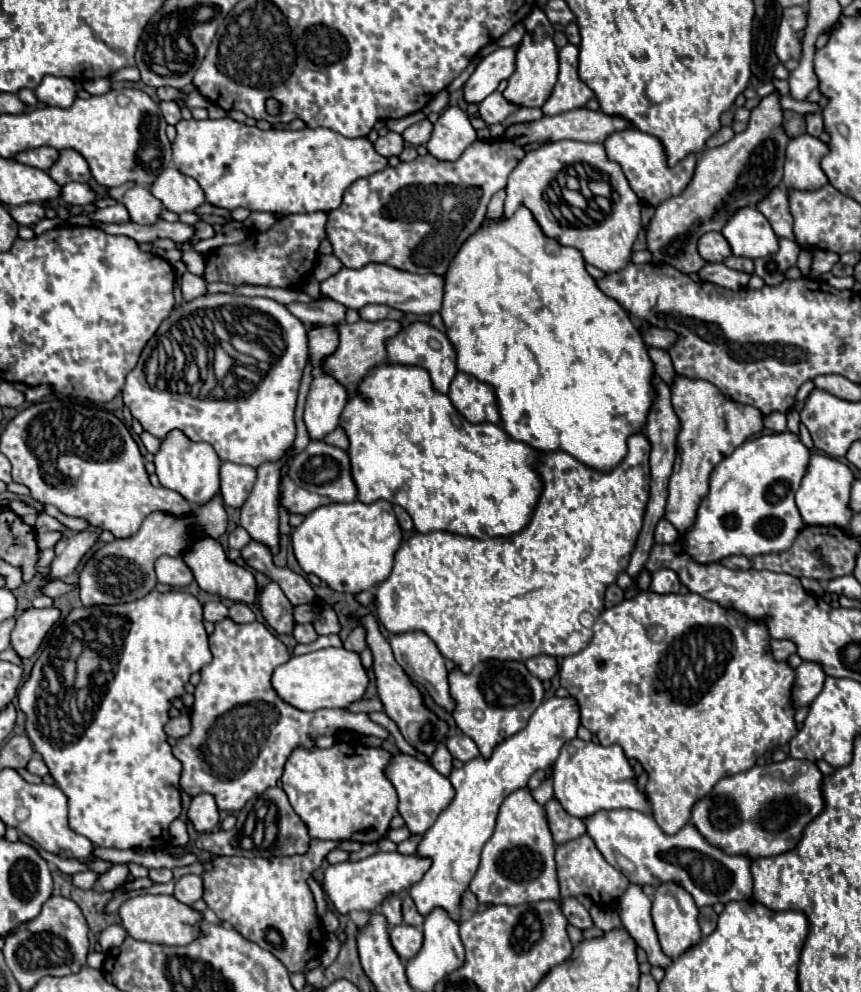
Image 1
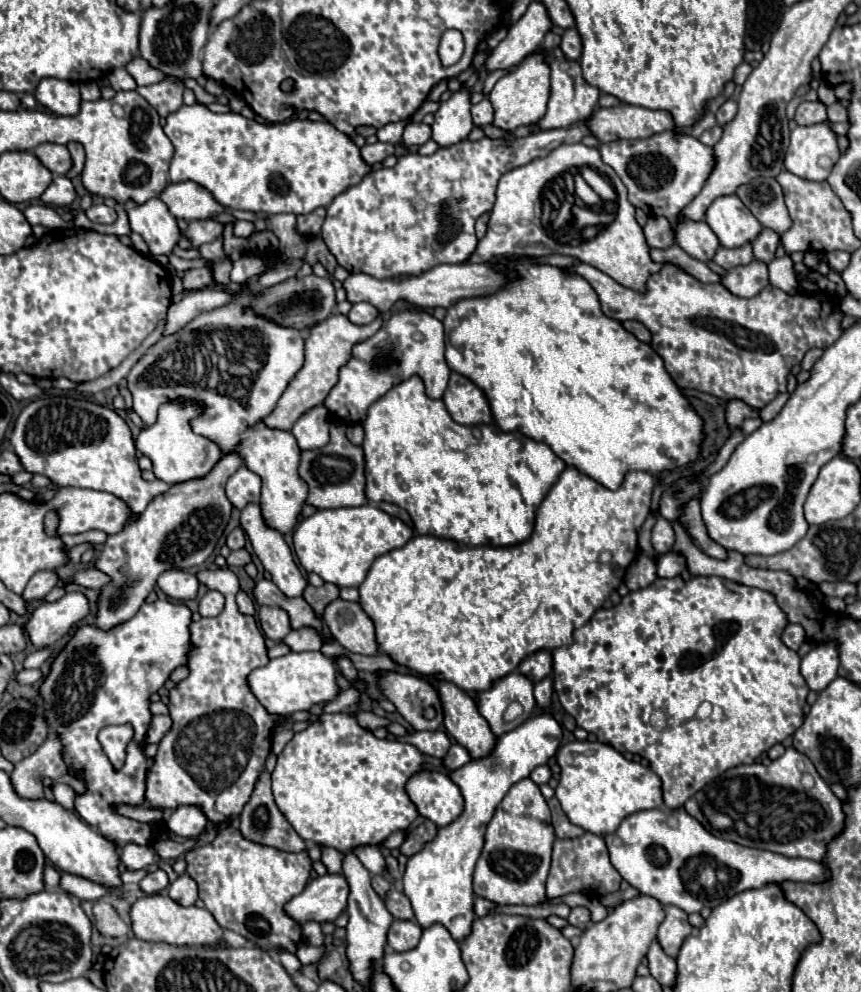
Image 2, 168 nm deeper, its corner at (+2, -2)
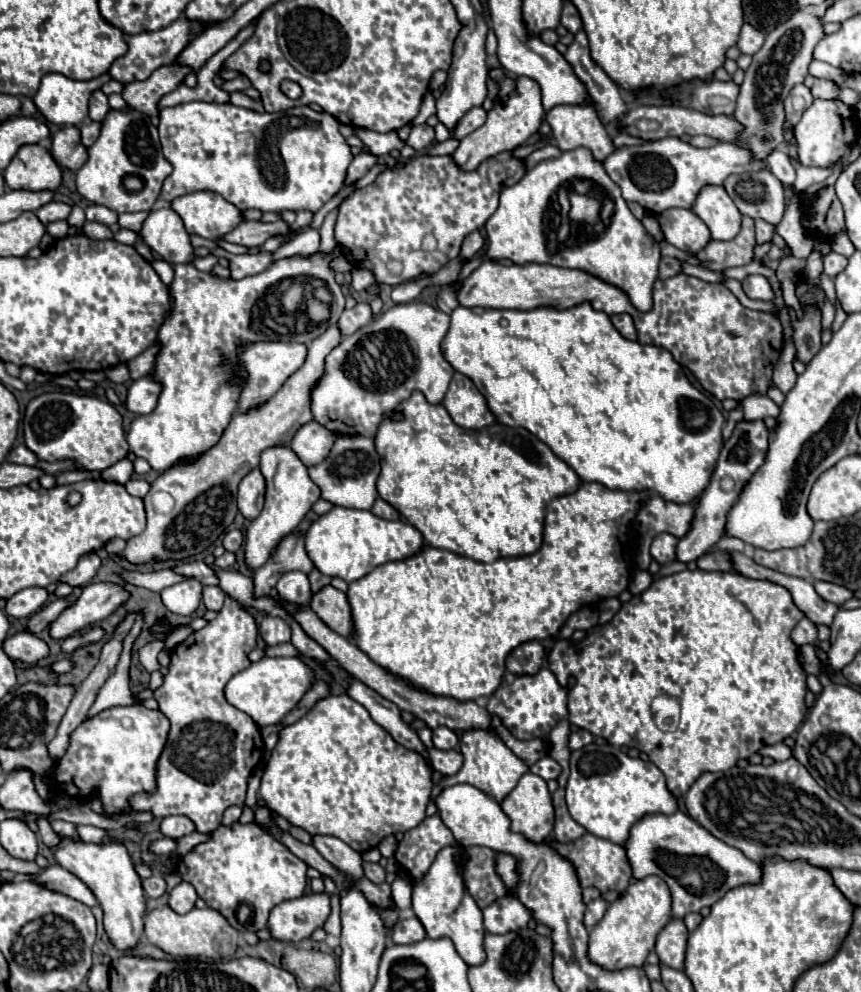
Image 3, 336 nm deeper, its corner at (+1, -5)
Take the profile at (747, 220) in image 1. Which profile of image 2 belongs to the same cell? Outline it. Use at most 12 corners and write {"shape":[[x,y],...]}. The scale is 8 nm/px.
{"shape":[[735,194],[715,198],[705,222],[725,248],[763,228]]}

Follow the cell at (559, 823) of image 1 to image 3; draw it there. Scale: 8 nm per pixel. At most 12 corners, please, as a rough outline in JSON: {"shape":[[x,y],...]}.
{"shape":[[565,786],[552,795],[554,837],[570,843],[586,833],[564,805]]}

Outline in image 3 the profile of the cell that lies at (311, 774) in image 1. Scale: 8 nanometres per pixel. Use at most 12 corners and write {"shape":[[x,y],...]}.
{"shape":[[348,695],[280,741],[260,799],[354,851],[424,821],[432,767]]}

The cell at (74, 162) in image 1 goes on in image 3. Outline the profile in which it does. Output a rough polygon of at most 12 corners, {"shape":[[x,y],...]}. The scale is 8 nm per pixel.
{"shape":[[100,123],[80,125],[82,145],[88,149],[100,133]]}

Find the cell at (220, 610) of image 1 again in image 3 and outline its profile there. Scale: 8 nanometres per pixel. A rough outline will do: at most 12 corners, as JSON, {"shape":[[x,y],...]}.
{"shape":[[204,587],[204,605],[208,611],[220,611],[224,591]]}

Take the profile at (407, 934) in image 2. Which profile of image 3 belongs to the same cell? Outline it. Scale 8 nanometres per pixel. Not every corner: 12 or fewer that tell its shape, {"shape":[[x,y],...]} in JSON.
{"shape":[[416,917],[392,927],[392,943],[416,943],[426,937]]}

